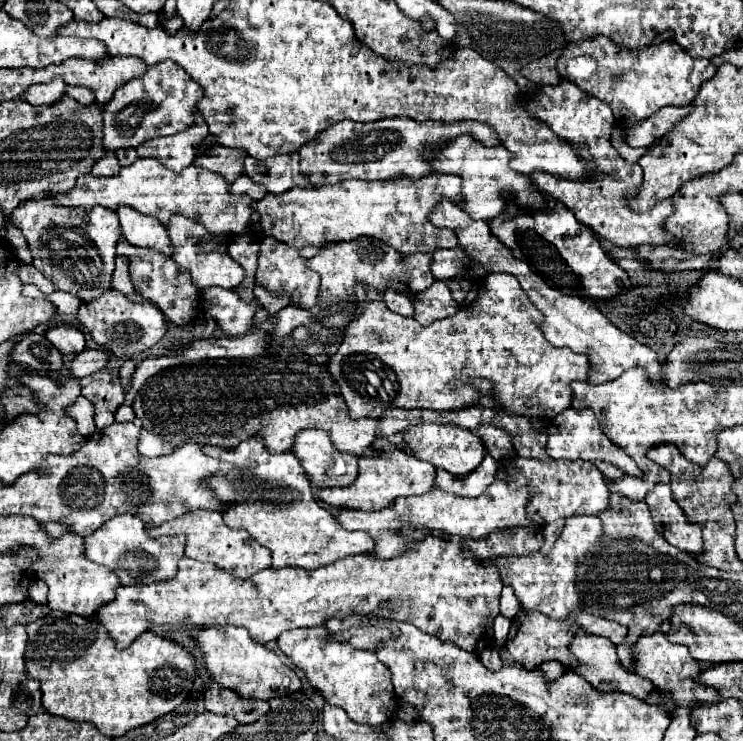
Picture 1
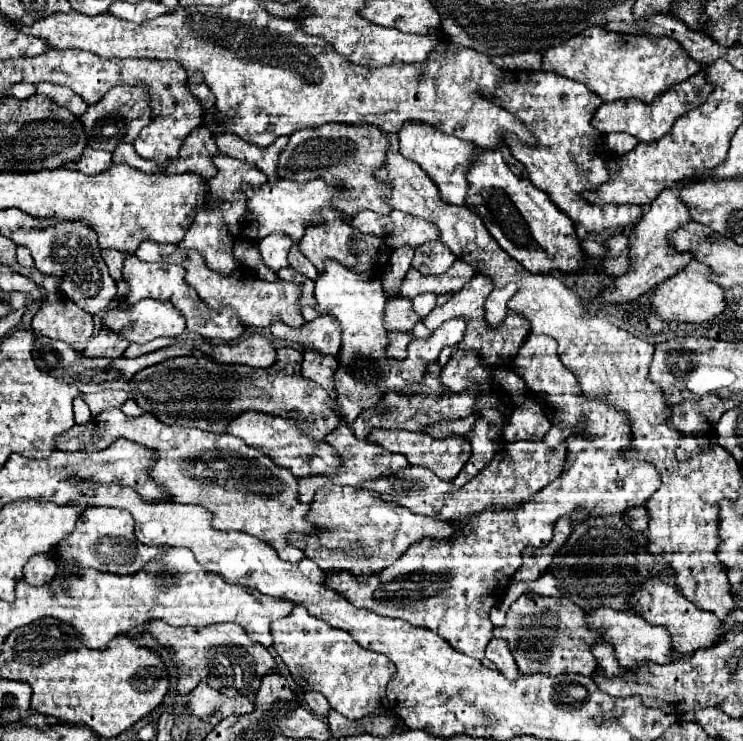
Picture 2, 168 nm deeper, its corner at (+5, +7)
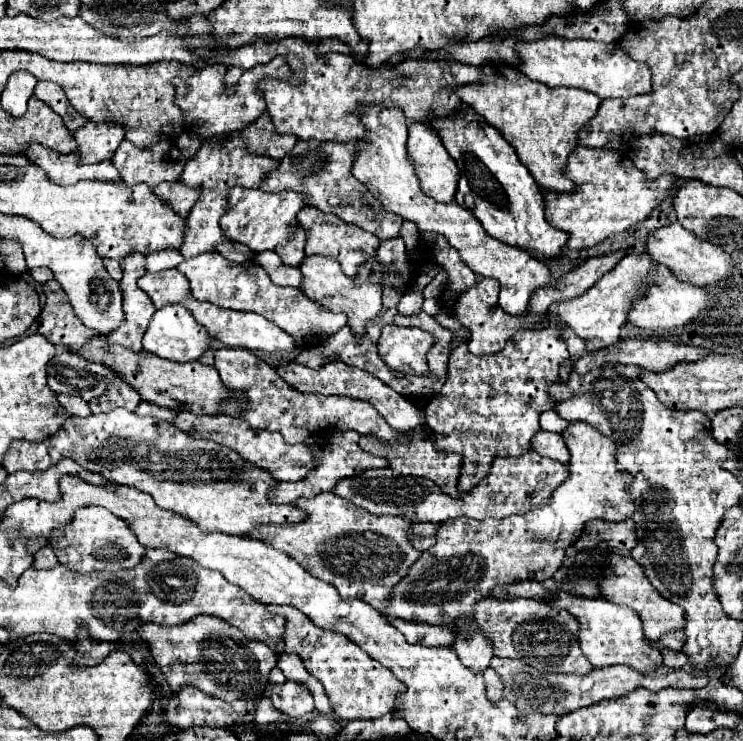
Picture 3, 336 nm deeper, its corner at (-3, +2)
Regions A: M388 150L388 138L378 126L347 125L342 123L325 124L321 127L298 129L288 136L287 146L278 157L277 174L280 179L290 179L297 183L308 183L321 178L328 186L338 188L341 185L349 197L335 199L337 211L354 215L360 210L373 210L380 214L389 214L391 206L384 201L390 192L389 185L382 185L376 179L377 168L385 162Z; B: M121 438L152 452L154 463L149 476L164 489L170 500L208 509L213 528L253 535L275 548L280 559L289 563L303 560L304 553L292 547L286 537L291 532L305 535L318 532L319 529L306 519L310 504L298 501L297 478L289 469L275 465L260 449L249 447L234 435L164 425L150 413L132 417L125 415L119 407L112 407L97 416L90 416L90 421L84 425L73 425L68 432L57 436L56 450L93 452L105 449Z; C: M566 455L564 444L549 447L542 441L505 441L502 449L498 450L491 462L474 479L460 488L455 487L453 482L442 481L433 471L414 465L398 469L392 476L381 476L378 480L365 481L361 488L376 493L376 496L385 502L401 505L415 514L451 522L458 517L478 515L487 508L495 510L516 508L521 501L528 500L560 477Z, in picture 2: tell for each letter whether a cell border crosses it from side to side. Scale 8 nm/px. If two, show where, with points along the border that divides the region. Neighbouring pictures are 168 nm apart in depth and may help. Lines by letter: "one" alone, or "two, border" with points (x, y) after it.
A: one
B: one
C: one

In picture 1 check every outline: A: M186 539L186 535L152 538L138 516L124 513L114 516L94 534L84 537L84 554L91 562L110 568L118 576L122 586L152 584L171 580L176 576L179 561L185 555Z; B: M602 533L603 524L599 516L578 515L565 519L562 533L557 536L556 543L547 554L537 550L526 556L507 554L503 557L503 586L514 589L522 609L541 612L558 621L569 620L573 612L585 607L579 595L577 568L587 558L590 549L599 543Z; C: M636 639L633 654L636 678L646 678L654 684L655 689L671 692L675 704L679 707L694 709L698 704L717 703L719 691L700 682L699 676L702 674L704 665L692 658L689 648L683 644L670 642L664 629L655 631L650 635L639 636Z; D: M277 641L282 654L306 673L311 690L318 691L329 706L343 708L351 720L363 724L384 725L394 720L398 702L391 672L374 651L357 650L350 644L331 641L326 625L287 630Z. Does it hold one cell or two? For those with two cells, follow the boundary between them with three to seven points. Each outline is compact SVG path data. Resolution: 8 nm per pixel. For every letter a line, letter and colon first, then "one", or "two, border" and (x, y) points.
A: one
B: one
C: one
D: one

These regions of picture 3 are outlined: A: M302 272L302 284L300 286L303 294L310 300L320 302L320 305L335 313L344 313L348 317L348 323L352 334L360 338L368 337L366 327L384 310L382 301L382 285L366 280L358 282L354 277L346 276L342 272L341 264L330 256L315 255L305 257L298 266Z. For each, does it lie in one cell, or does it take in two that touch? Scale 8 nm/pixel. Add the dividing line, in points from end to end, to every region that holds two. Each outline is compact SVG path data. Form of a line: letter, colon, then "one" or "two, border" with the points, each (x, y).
A: one

